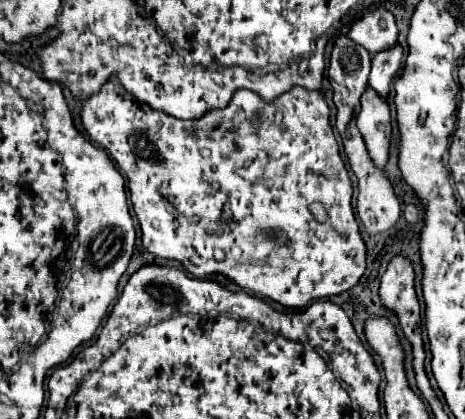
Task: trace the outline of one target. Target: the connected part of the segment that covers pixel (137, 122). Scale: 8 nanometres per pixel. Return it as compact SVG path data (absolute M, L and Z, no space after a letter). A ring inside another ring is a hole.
M115 73L103 83L103 87L99 89L99 93L93 93L89 99L85 99L87 103L83 105L81 111L81 121L85 131L89 133L89 139L95 141L99 147L103 147L109 157L117 163L119 171L127 177L127 187L129 187L129 195L131 195L131 203L135 209L135 215L139 219L141 225L141 243L143 247L161 259L171 259L171 261L179 261L193 277L203 279L209 275L225 275L229 281L233 281L235 285L239 285L241 289L249 289L265 299L271 299L283 307L305 307L315 299L325 299L325 297L333 297L339 295L347 289L351 289L361 275L365 273L365 241L359 233L359 225L355 221L353 215L353 207L351 207L351 195L353 195L353 185L349 179L349 173L345 169L345 163L339 155L339 145L335 141L333 129L330 123L330 109L323 99L323 95L319 91L307 91L303 87L293 87L287 93L279 95L279 99L267 103L263 101L257 93L251 93L249 89L237 89L231 97L231 101L227 103L227 107L223 109L209 109L203 117L199 119L175 119L163 111L155 111L149 105L143 105L141 101L137 101L127 89L123 89L123 85L119 83L119 79L115 77ZM311 203L323 203L325 211L327 211L327 221L319 223L313 213L309 211Z

